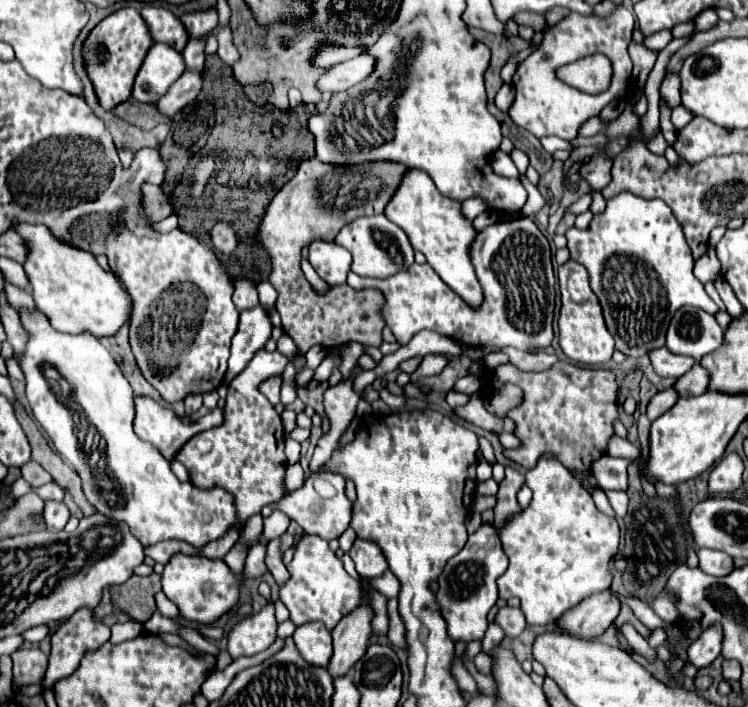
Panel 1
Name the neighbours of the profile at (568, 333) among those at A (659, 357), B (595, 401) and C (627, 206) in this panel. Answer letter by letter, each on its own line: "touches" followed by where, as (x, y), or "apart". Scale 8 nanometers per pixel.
A: apart
B: touches (584, 365)
C: touches (597, 299)

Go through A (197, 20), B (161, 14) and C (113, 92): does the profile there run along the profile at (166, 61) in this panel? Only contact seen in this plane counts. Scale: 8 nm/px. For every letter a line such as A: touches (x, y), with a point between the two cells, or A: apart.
A: apart
B: touches (168, 46)
C: touches (139, 68)

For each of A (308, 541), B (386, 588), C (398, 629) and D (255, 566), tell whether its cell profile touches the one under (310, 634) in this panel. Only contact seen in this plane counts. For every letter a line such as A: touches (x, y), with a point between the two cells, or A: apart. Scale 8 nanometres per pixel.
A: touches (315, 621)
B: apart
C: apart
D: apart

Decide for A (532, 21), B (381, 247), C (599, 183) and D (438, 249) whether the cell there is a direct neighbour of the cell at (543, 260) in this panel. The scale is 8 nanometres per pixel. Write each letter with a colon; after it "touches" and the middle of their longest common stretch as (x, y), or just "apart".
A: apart
B: touches (381, 278)
C: apart
D: touches (475, 275)

